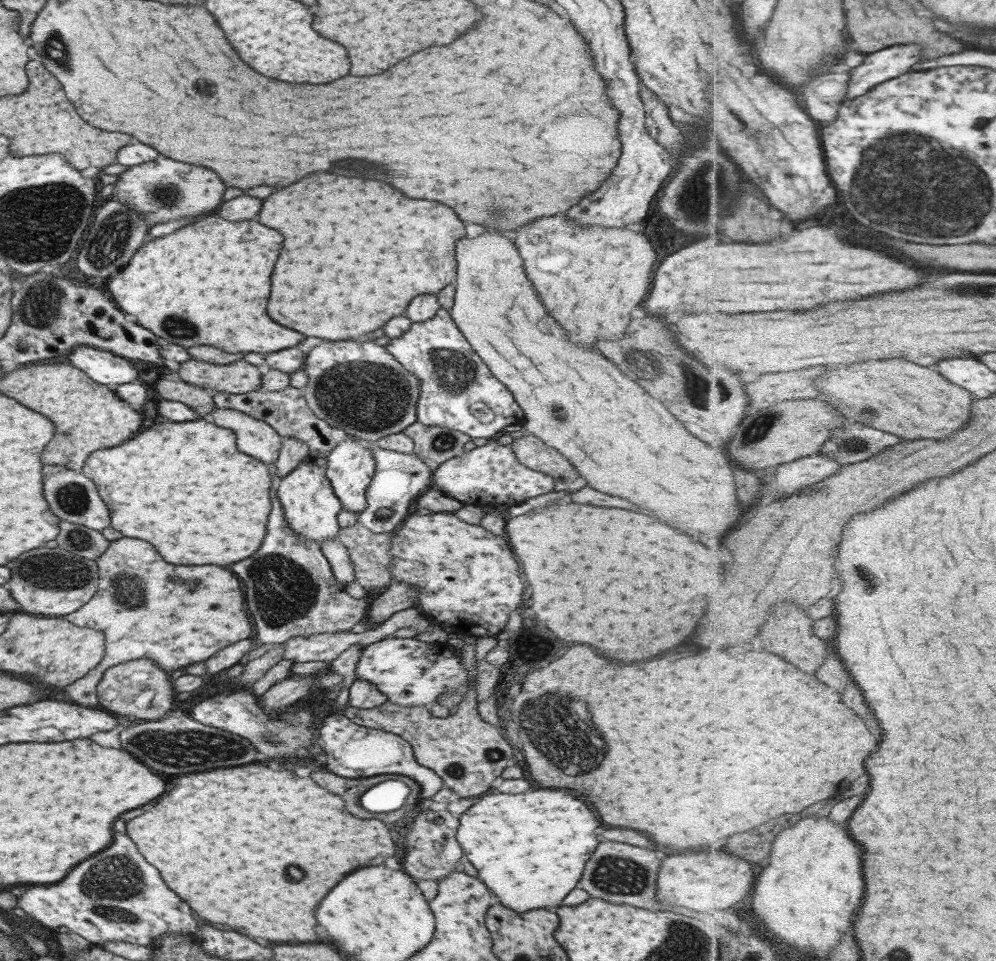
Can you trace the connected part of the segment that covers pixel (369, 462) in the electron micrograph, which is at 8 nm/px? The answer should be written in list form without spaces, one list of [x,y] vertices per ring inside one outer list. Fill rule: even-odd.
[[[344,436],[326,456],[326,477],[329,479],[333,494],[339,500],[341,508],[360,513],[366,507],[365,489],[375,470],[370,450],[354,436]]]

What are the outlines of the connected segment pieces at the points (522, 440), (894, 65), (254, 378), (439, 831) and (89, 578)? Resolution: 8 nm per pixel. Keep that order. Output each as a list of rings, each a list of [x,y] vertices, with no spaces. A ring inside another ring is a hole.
[[[533,435],[514,438],[509,447],[517,462],[533,471],[549,475],[555,480],[571,480],[577,472],[554,448]]]
[[[913,44],[890,46],[864,55],[861,65],[850,69],[849,90],[842,102],[863,96],[877,85],[907,74],[923,57],[923,46]]]
[[[187,359],[172,366],[180,380],[198,386],[210,388],[227,394],[243,394],[254,391],[261,382],[262,367],[239,360],[229,364],[211,364],[202,360]]]
[[[425,810],[420,812],[411,824],[409,833],[406,834],[407,854],[402,859],[401,868],[412,879],[439,880],[453,871],[461,871],[459,858],[463,851],[456,839],[458,819],[446,810]]]
[[[37,548],[23,552],[7,564],[11,576],[7,590],[11,598],[27,614],[45,614],[45,616],[63,616],[75,612],[83,606],[97,590],[98,568],[96,561],[85,560],[73,552],[61,548]]]

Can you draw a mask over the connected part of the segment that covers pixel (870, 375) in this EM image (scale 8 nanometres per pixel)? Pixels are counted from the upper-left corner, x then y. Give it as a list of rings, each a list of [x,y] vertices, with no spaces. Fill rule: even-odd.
[[[905,358],[869,360],[869,362],[855,364],[855,366],[826,370],[816,379],[815,386],[820,392],[827,394],[827,402],[835,405],[837,411],[849,421],[863,423],[882,431],[891,430],[888,432],[889,434],[897,434],[901,438],[909,438],[913,441],[919,440],[919,438],[951,436],[953,432],[959,432],[965,428],[967,422],[971,422],[972,418],[971,400],[973,400],[973,394],[969,390],[949,382],[947,378],[933,372],[931,368],[917,366],[915,362],[909,362]],[[841,378],[849,378],[849,380],[853,380],[853,384],[841,384],[839,382]]]

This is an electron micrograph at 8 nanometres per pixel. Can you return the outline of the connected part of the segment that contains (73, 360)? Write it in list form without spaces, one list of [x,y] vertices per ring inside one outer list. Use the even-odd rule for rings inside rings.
[[[76,346],[67,355],[69,365],[82,370],[93,382],[107,385],[124,385],[138,382],[137,371],[126,358],[95,347]]]

